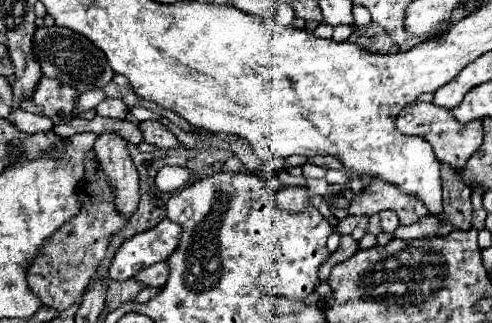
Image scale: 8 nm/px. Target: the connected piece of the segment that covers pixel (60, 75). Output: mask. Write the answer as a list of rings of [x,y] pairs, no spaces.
[[[36,27],[34,33],[34,57],[40,61],[42,75],[46,77],[56,77],[62,83],[72,85],[76,91],[88,91],[94,87],[104,87],[114,71],[106,63],[106,57],[100,49],[96,49],[94,43],[90,43],[86,37],[66,29],[66,27]]]

